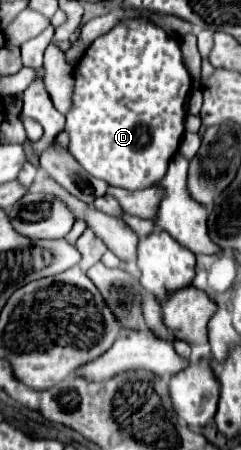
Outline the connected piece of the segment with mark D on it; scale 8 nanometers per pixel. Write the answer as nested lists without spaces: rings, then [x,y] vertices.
[[[122,19],[112,31],[108,31],[106,35],[98,37],[84,53],[82,61],[78,63],[78,67],[74,69],[74,79],[76,79],[76,87],[74,87],[74,105],[72,111],[66,115],[66,131],[70,135],[70,153],[76,157],[76,161],[94,177],[104,179],[108,185],[120,187],[120,189],[128,189],[128,191],[138,191],[138,189],[148,189],[156,183],[162,181],[166,169],[168,169],[168,161],[174,157],[174,153],[180,147],[182,135],[184,135],[184,119],[186,119],[186,99],[188,93],[192,89],[192,77],[184,65],[182,59],[182,51],[180,45],[174,37],[170,37],[164,29],[156,27],[154,23],[150,23],[148,19]]]

